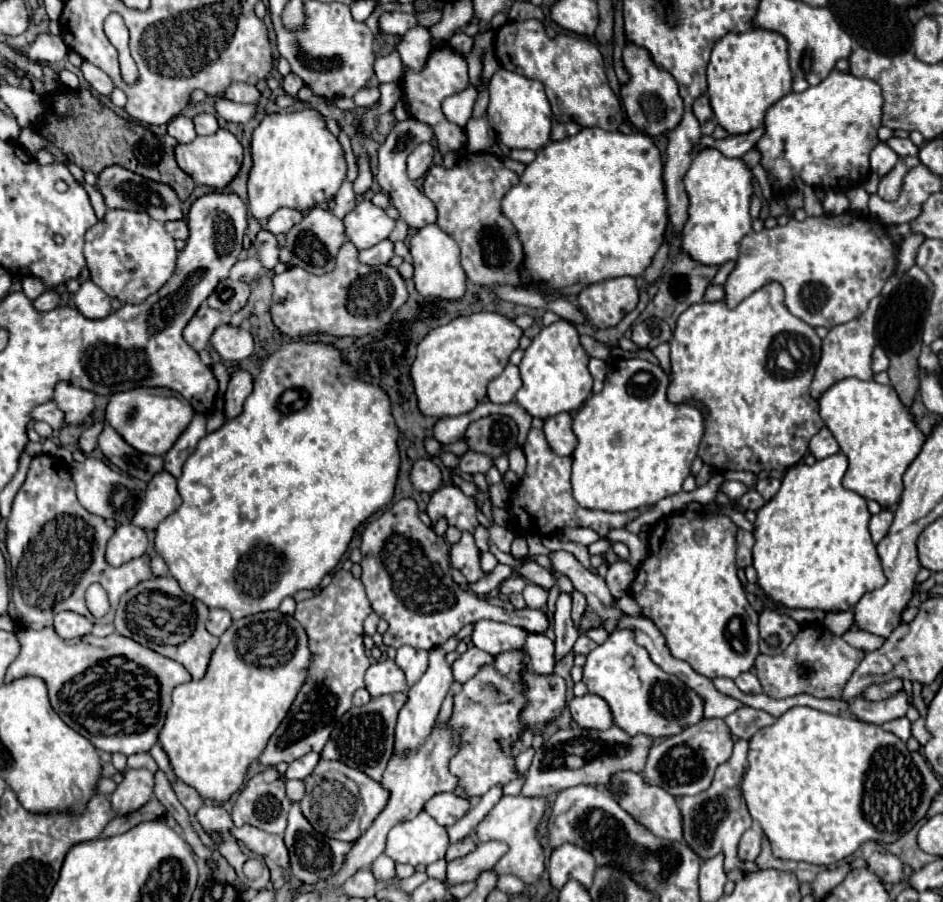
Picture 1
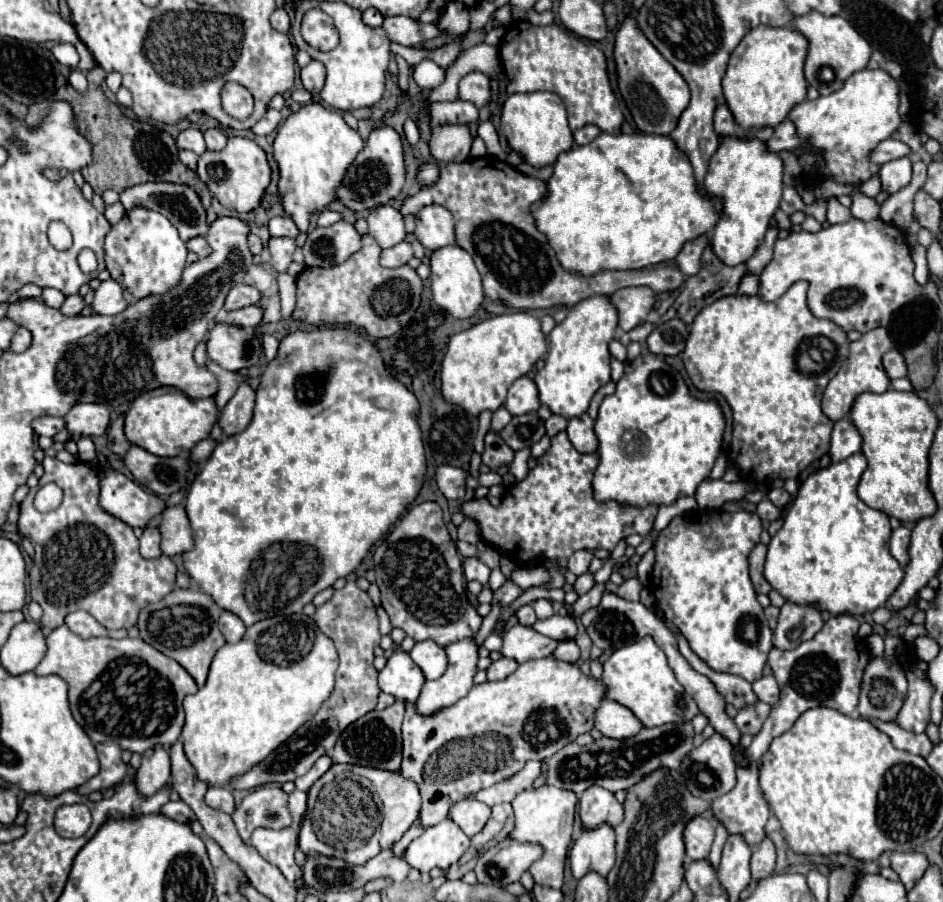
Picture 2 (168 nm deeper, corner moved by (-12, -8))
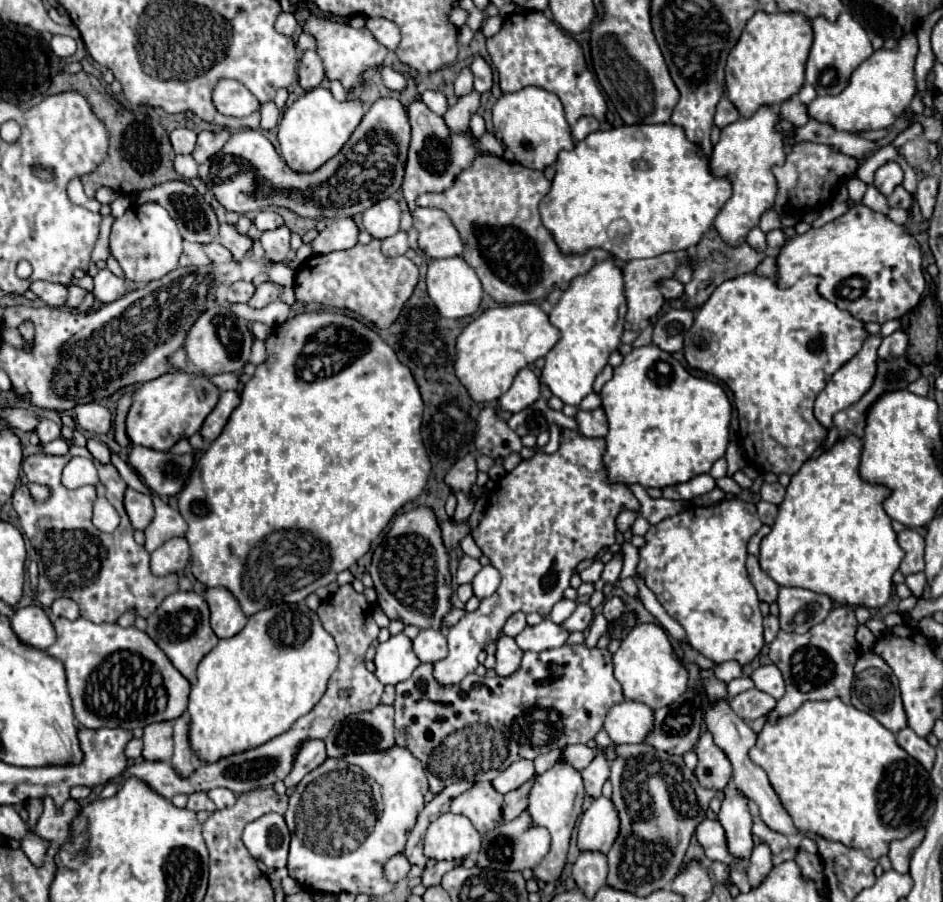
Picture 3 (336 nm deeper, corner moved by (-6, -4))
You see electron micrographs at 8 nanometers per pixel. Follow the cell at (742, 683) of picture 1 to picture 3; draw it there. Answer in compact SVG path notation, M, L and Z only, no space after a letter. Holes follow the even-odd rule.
M775 664L769 666L759 666L753 674L751 674L755 688L771 694L775 700L779 700L785 694L785 680L781 676L781 670Z

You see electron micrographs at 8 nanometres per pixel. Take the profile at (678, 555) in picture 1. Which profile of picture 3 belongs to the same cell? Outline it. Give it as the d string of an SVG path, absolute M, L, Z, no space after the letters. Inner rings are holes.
M721 500L711 506L697 506L683 510L671 518L649 528L645 534L645 546L639 548L637 576L647 584L647 588L657 596L665 612L677 620L689 638L689 644L715 664L737 660L739 664L749 664L763 648L763 616L757 604L757 592L749 582L745 560L747 542L761 528L755 504L743 500Z

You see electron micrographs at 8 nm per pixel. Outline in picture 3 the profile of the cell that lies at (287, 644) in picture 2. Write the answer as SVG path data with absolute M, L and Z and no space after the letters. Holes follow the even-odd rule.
M299 602L299 604L279 604L279 606L273 606L273 608L265 608L253 616L249 616L249 622L247 626L233 638L227 638L227 640L219 640L219 644L201 660L201 664L197 666L197 684L191 688L191 694L189 694L189 716L191 716L191 726L189 726L189 740L191 740L191 746L193 750L197 752L197 756L203 760L203 762L215 762L219 758L225 758L225 756L231 756L231 754L237 754L237 752L245 752L245 750L251 750L251 748L257 748L265 742L269 742L271 738L287 732L291 728L291 724L301 718L303 714L307 714L319 700L321 696L325 694L327 690L327 680L329 676L335 672L337 668L337 646L335 646L335 640L333 636L321 626L321 620L315 616L315 612L311 612L307 608L305 602Z

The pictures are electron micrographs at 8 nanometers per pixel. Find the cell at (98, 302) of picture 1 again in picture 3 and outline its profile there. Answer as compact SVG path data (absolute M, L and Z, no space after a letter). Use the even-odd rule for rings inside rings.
M103 268L97 272L97 276L93 278L95 280L95 288L93 288L93 294L97 300L101 300L103 304L109 304L117 298L121 298L123 294L127 294L129 290L129 284L125 278L119 278L115 276L109 268Z

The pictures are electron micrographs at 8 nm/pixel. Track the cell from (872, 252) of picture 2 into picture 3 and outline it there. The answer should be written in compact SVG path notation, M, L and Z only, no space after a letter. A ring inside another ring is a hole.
M857 204L849 208L841 218L835 222L829 222L821 228L811 228L805 234L797 234L791 238L779 252L777 258L777 284L781 288L795 284L801 276L813 274L821 276L819 294L833 304L837 304L841 310L849 310L863 322L887 322L893 318L901 318L905 312L915 308L925 294L925 276L921 268L921 250L919 242L909 234L905 226L899 226L891 222L885 214L873 212L863 204Z

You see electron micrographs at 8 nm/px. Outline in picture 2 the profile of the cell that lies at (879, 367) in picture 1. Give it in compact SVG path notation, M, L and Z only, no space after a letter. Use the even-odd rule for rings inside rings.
M889 350L883 356L883 368L889 378L903 378L907 376L907 366L903 362L903 356L897 350Z

